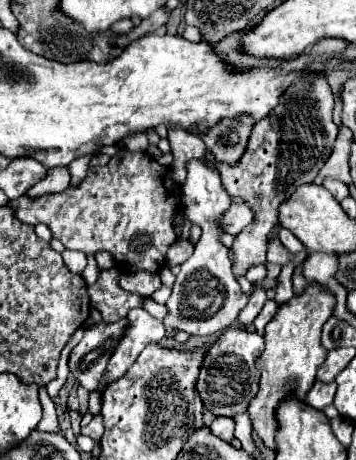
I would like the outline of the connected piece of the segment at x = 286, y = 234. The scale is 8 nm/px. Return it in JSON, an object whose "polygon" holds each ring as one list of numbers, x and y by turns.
{"polygon":[[280,227,280,233,278,233,278,239,282,241,282,245,288,249,288,251,292,251,292,253,298,253,298,251,302,251,304,249,304,245,288,231,288,229,284,229,284,227]]}

